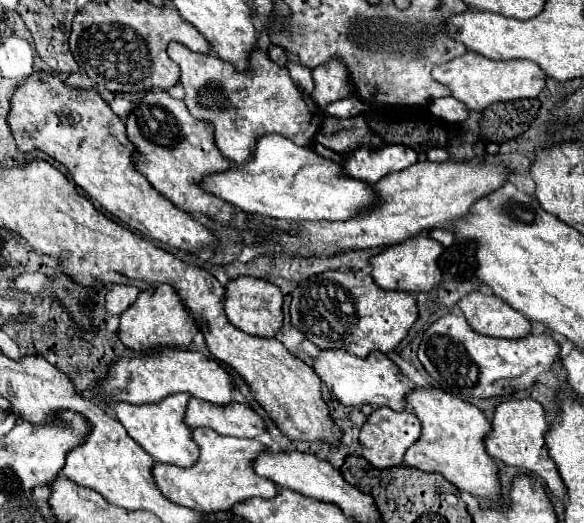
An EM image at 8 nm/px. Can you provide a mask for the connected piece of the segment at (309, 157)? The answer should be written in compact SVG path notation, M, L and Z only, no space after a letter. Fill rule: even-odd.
M269 133L257 137L253 157L247 163L231 163L227 171L207 175L201 179L199 187L249 215L285 221L339 221L355 217L355 213L375 203L371 185L339 179L335 171L339 171L339 163L323 159L311 147L299 147L283 135Z

